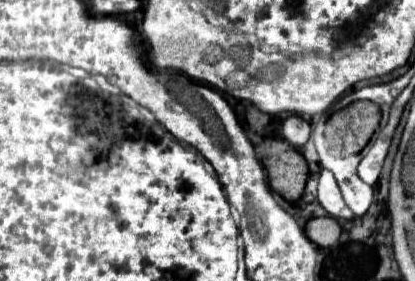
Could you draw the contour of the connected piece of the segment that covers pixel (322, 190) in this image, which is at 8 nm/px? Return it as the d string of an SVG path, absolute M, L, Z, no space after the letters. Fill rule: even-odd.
M321 171L319 175L319 191L317 191L317 199L319 203L323 205L323 209L335 217L335 219L355 219L355 215L349 211L349 207L345 205L343 197L341 197L341 191L337 187L337 181L333 179L333 173L331 171Z

